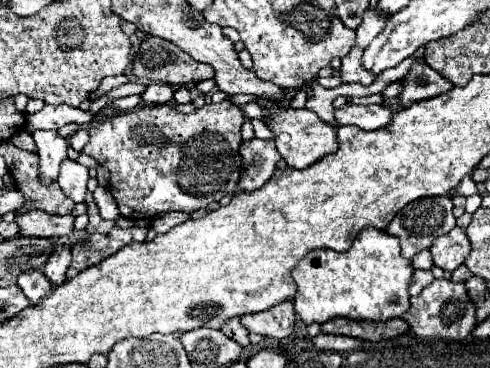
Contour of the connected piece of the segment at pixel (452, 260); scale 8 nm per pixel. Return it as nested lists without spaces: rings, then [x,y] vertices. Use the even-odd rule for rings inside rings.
[[[454,227],[448,235],[442,235],[432,243],[430,253],[434,257],[434,265],[444,271],[454,271],[466,261],[470,253],[470,241],[460,227]]]

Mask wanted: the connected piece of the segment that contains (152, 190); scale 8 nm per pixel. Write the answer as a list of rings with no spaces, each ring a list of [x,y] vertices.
[[[228,99],[194,113],[180,113],[174,105],[144,105],[88,129],[90,141],[82,151],[110,171],[108,189],[122,217],[154,219],[166,211],[194,213],[236,191],[242,171],[238,155],[242,121],[240,107]]]

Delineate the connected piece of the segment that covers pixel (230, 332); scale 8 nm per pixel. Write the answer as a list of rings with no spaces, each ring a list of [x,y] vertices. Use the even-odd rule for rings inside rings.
[[[236,317],[236,319],[226,321],[226,323],[220,327],[220,331],[222,331],[224,335],[228,335],[230,339],[234,339],[236,343],[240,343],[242,347],[248,347],[248,345],[250,345],[248,329],[244,329],[244,325],[240,323],[240,319],[238,319],[238,317]]]

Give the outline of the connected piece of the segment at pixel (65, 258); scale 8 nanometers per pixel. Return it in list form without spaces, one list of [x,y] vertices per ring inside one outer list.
[[[60,245],[60,249],[56,249],[52,257],[48,257],[44,265],[44,275],[50,279],[52,285],[60,285],[66,281],[66,269],[70,267],[70,261],[70,249],[64,249],[64,245]]]

